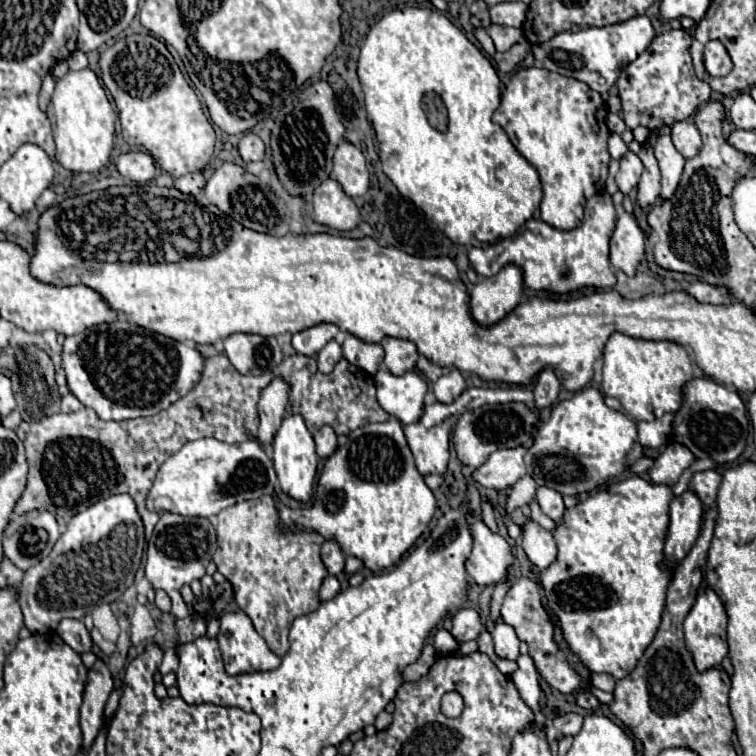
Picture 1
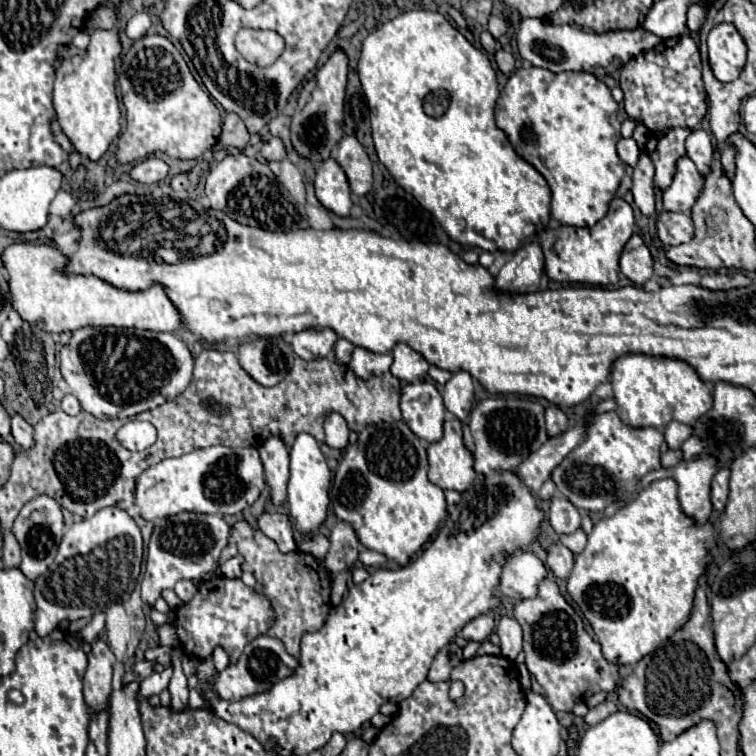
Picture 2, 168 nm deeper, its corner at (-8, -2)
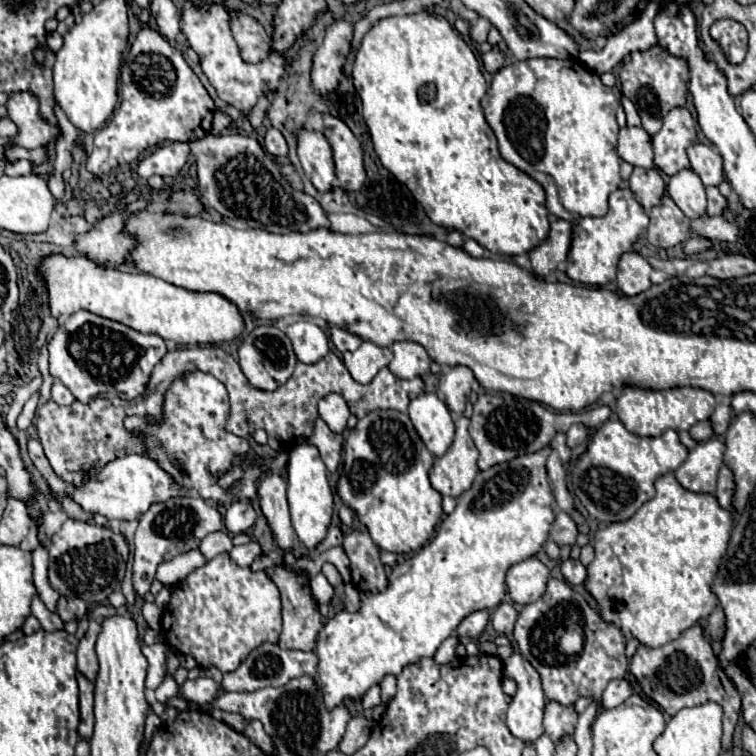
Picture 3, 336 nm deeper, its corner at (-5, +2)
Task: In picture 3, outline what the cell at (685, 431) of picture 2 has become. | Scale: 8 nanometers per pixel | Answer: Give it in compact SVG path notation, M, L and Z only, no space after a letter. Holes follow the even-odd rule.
M701 421L701 423L697 423L689 433L691 433L691 437L693 437L695 441L707 441L707 439L713 435L713 427L711 427L709 421Z

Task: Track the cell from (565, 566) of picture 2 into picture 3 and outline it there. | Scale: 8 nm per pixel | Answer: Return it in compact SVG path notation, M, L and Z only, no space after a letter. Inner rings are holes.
M571 557L561 561L561 573L563 573L565 581L573 583L573 585L581 585L585 581L585 575L587 575L585 567L581 565L581 561L579 559L571 559Z

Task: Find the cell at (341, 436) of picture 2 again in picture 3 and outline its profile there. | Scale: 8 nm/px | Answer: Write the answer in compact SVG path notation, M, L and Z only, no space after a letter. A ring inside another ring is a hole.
M329 393L319 401L319 417L329 425L333 433L343 433L349 419L349 407L345 399L337 393Z

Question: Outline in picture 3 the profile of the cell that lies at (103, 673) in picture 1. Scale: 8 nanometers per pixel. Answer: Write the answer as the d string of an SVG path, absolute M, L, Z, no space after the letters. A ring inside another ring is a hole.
M91 619L89 629L77 647L77 671L83 677L87 677L89 681L95 681L97 669L99 669L99 661L97 661L97 653L95 653L95 643L97 643L99 631L101 631L101 625L95 619Z

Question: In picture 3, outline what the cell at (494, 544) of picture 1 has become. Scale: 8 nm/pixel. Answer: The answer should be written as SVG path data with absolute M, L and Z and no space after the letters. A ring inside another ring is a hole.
M529 557L507 571L505 583L511 599L515 603L527 605L537 601L545 593L547 579L549 579L549 569L537 557Z

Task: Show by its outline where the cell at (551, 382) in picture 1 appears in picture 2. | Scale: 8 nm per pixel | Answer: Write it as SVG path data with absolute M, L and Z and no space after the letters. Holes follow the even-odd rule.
M550 405L546 409L546 431L548 431L548 435L550 437L556 437L556 435L564 433L566 431L566 425L568 425L568 419L562 413L562 409L556 407L556 405Z

